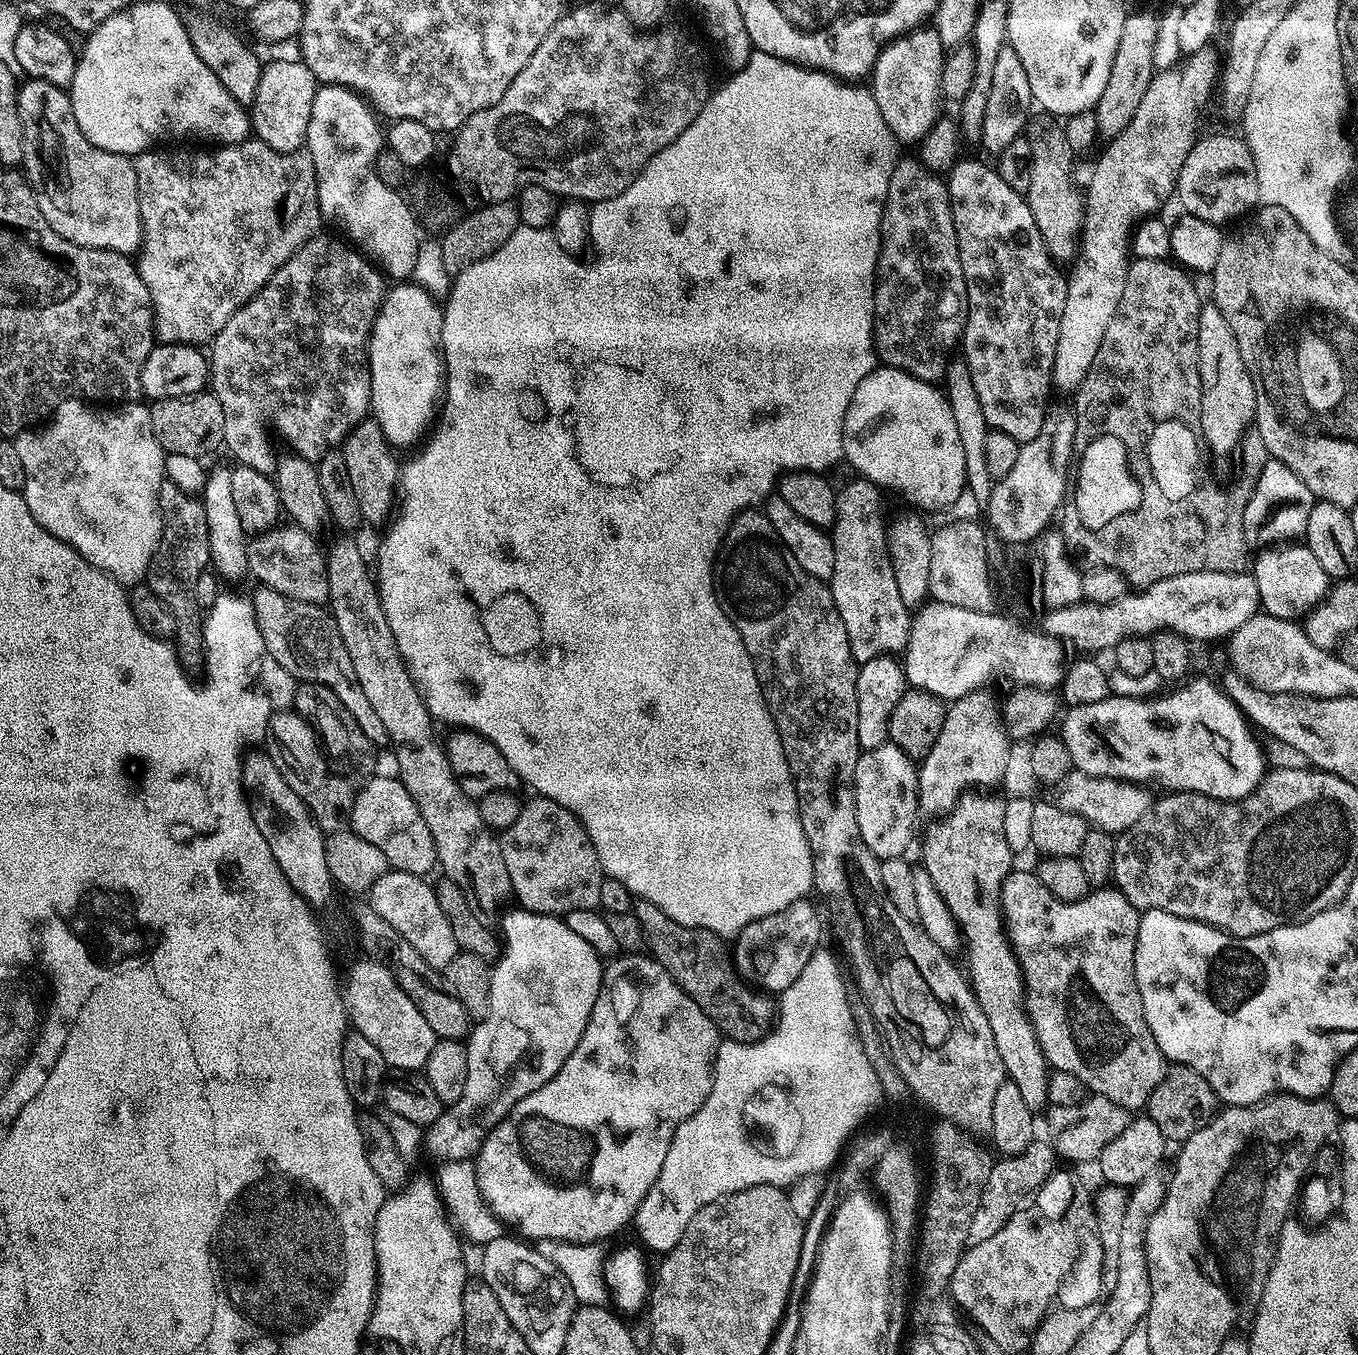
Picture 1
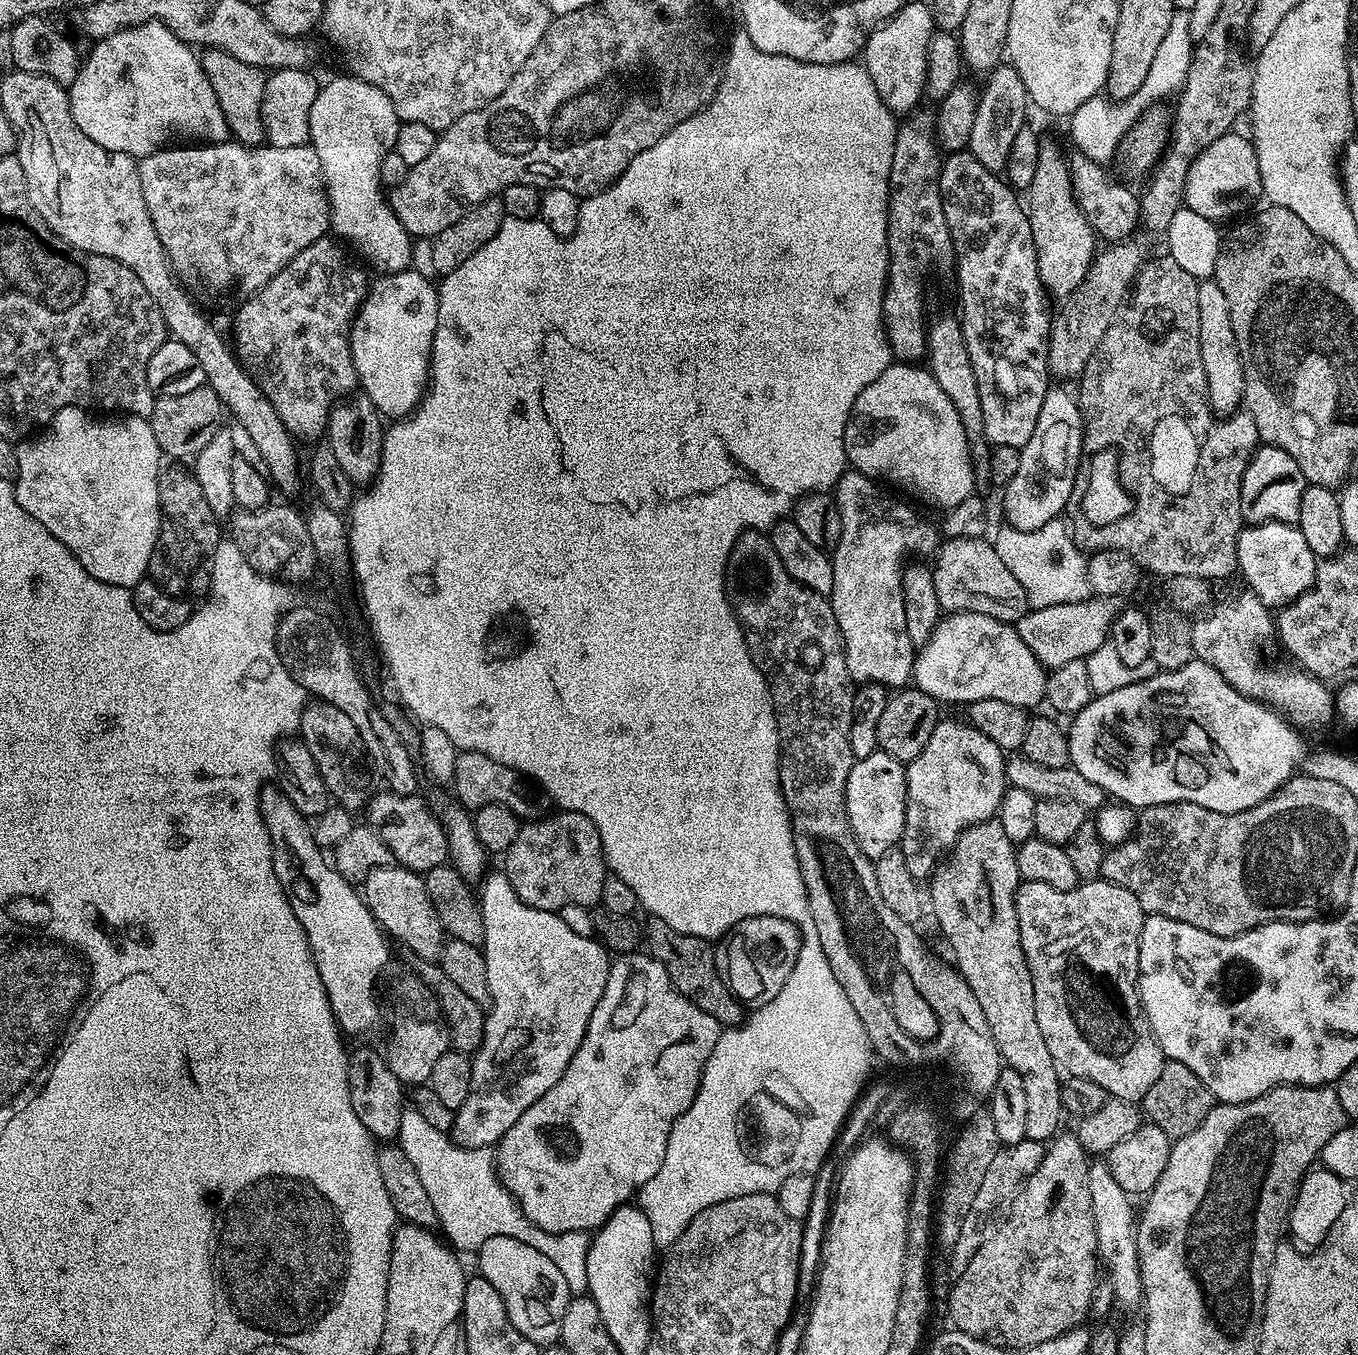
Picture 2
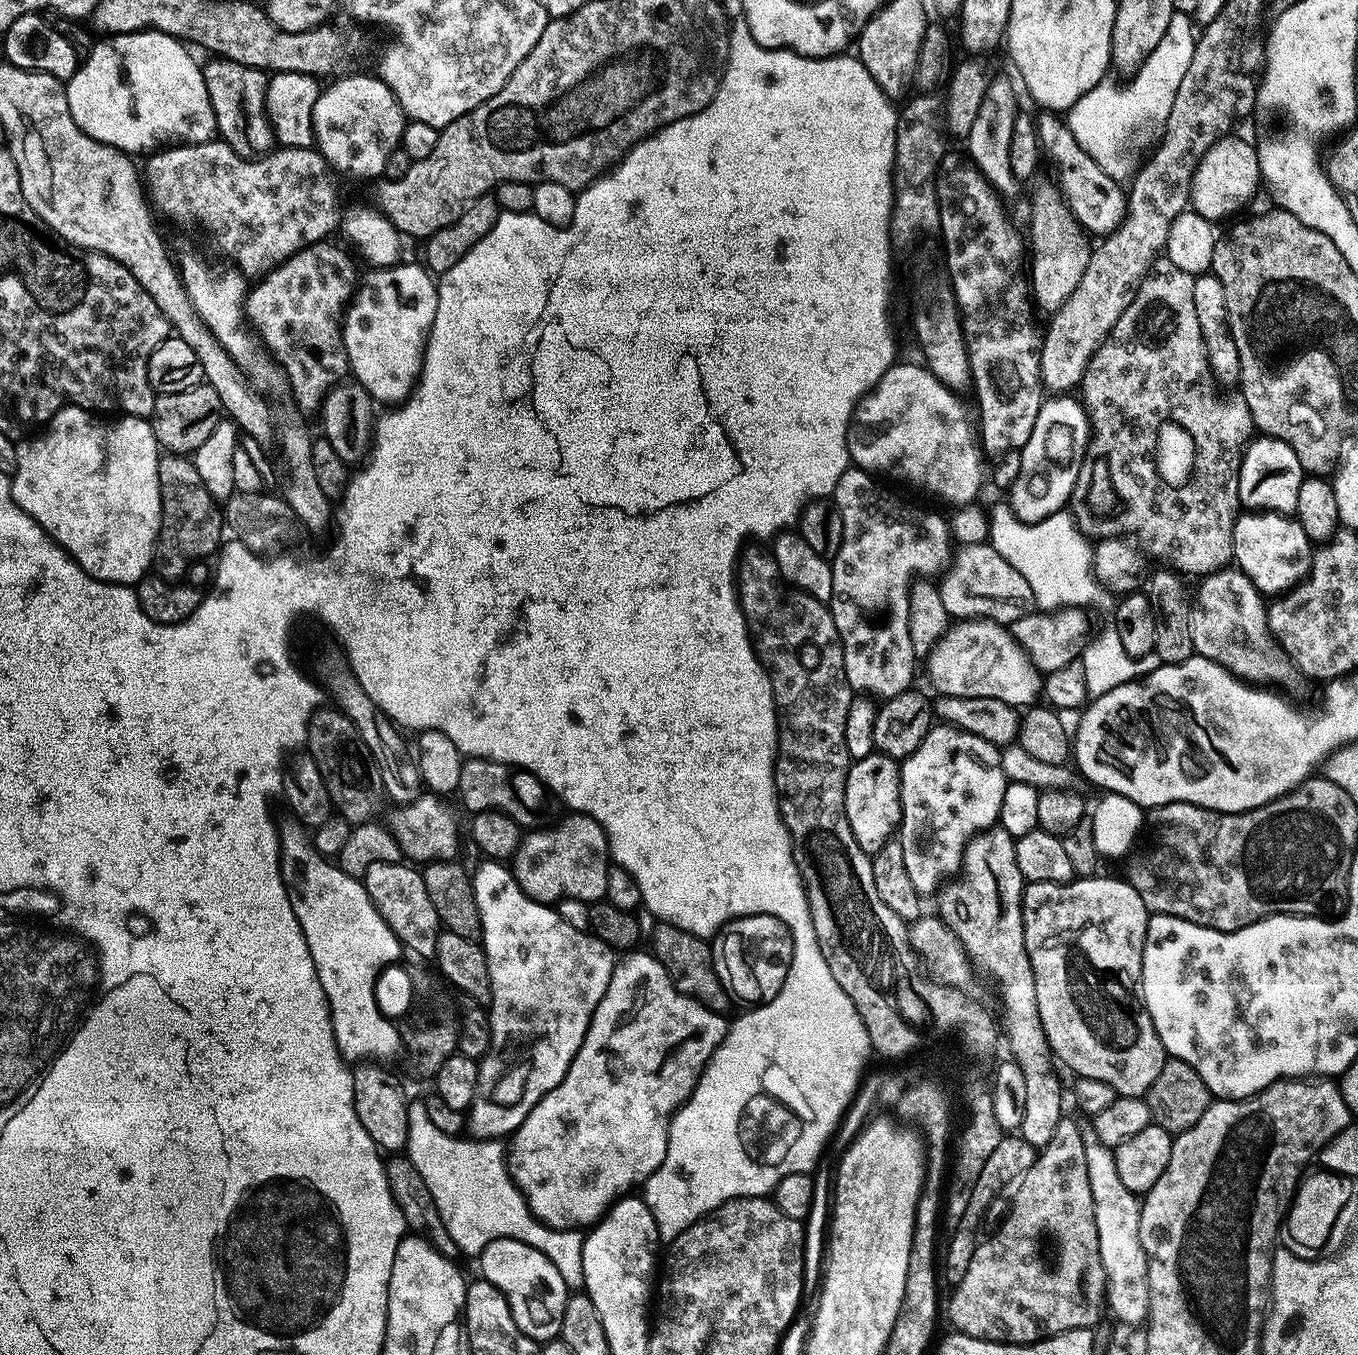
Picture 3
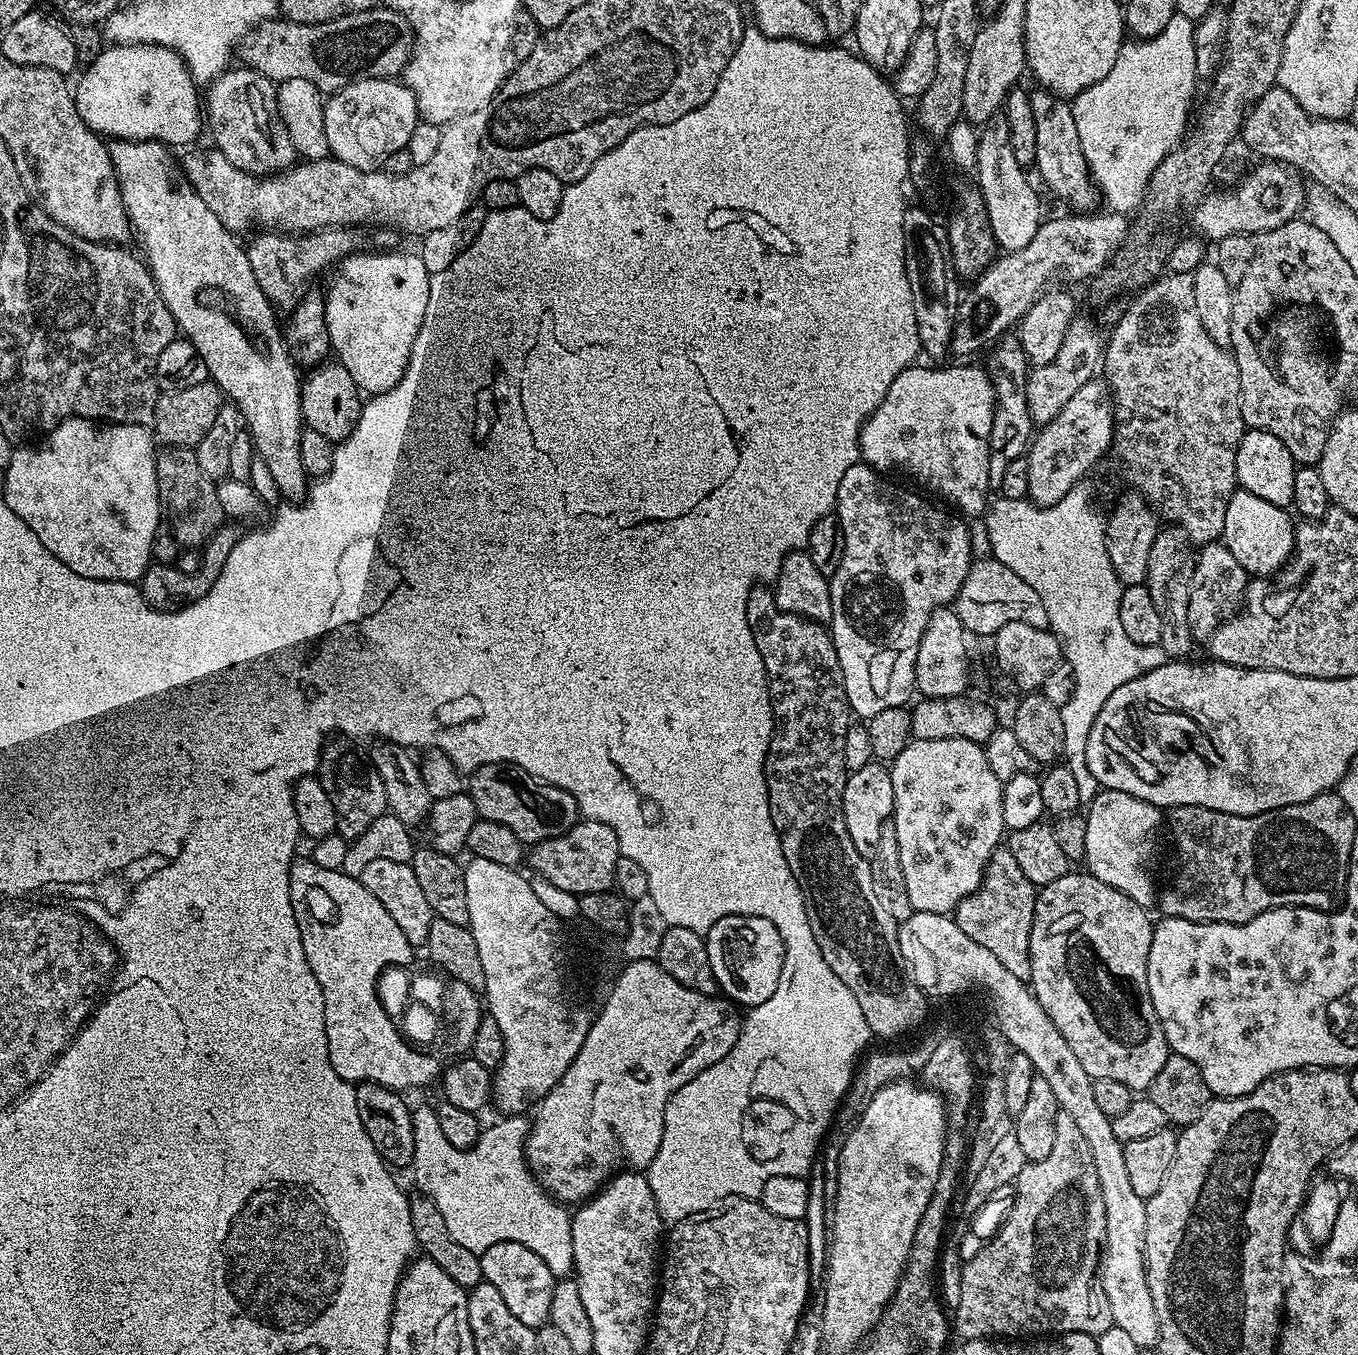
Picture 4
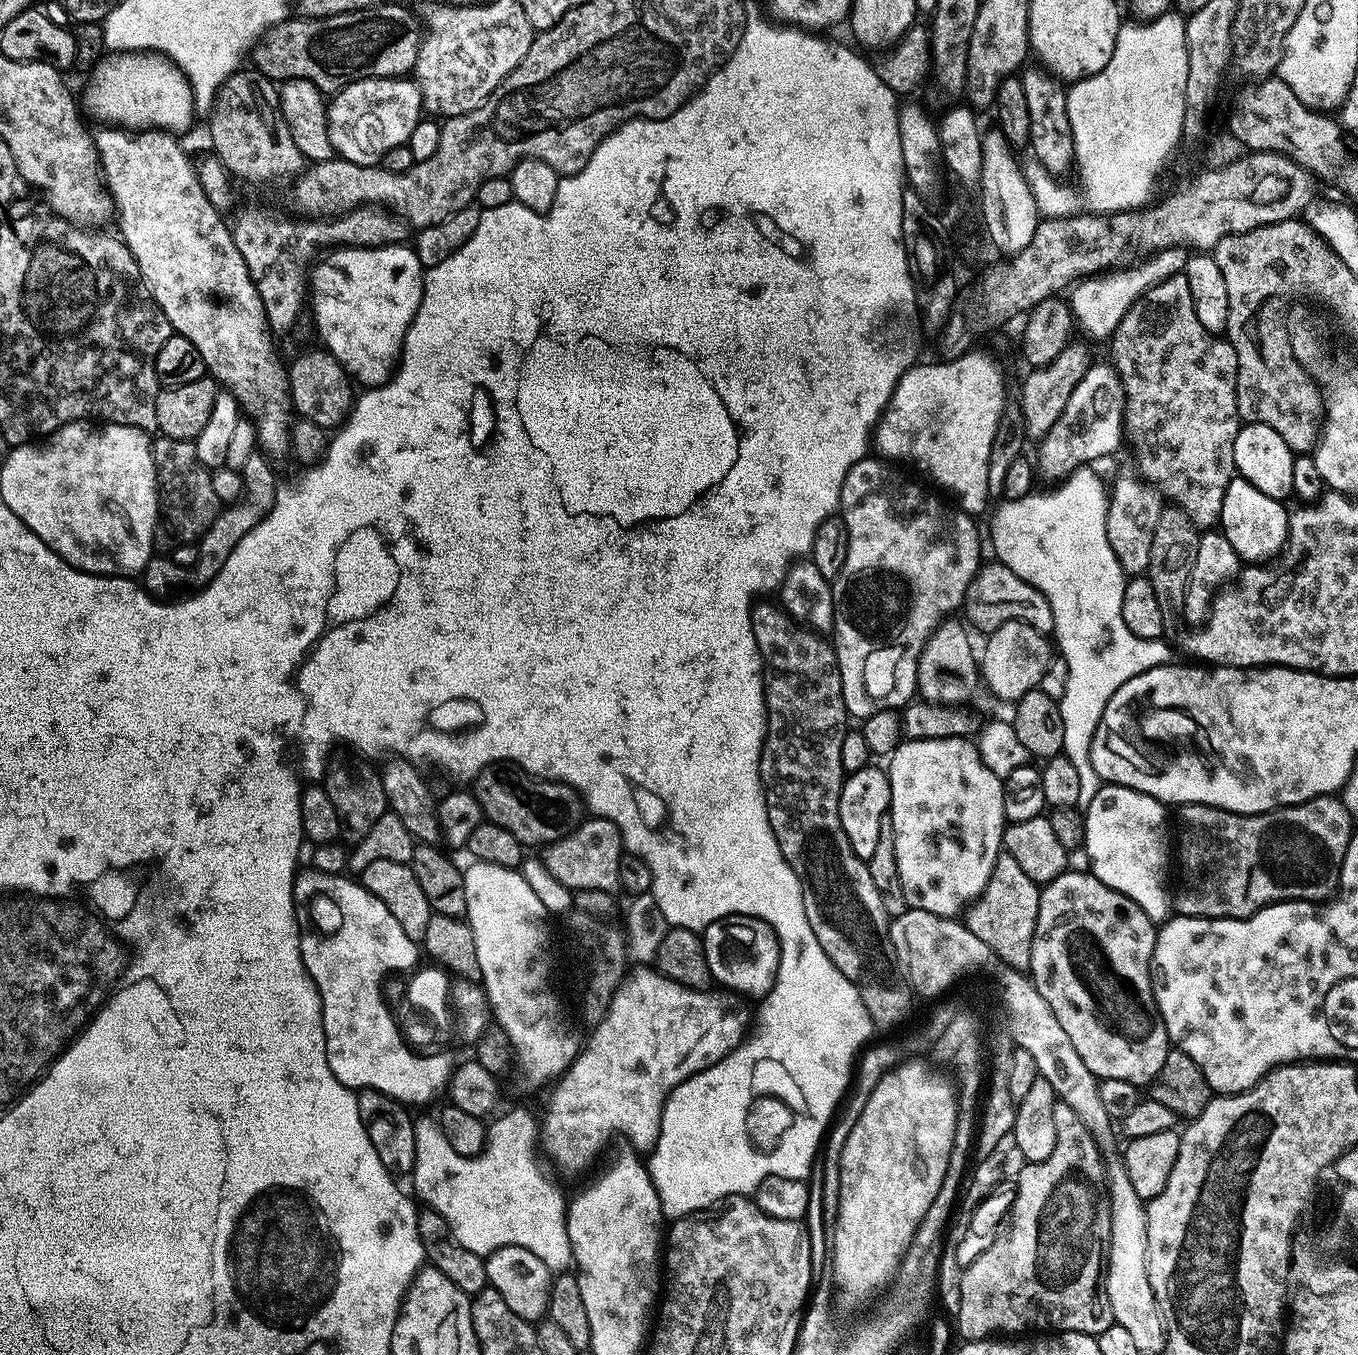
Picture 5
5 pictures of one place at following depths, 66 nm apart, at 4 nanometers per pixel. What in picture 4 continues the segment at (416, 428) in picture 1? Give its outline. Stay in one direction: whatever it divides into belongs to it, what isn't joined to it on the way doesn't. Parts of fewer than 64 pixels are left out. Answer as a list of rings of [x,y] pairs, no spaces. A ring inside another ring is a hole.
[[[368,250],[361,251],[359,254],[353,254],[346,256],[344,259],[340,260],[339,263],[335,265],[334,273],[332,276],[332,281],[328,284],[328,292],[323,293],[324,298],[324,321],[326,322],[326,330],[328,331],[328,343],[330,345],[331,351],[334,353],[335,359],[340,363],[340,365],[346,370],[350,370],[350,378],[354,378],[356,387],[360,389],[361,393],[364,394],[375,394],[377,392],[388,392],[394,386],[398,386],[398,382],[404,376],[404,371],[408,365],[408,359],[410,358],[410,350],[414,344],[414,338],[420,326],[422,324],[422,318],[426,314],[426,298],[430,298],[430,273],[426,270],[426,266],[422,266],[422,258],[418,254],[412,254],[412,256],[407,256],[406,253],[402,252],[403,250],[373,250],[374,252],[368,253]]]

